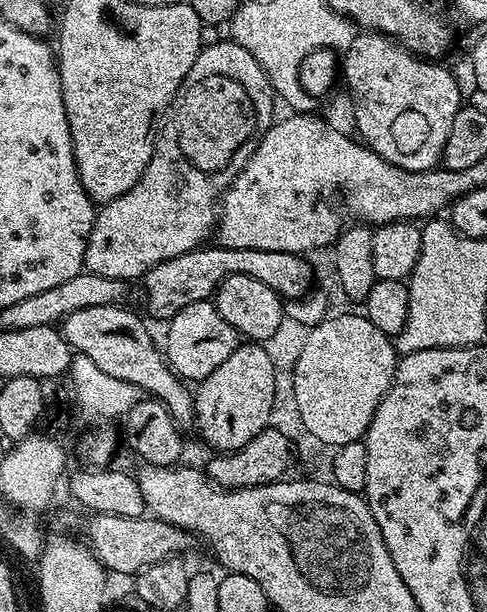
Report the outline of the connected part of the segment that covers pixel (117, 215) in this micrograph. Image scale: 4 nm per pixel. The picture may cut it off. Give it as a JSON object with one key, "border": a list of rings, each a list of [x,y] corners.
{"border":[[[223,39],[223,44],[207,43],[196,58],[192,70],[178,87],[174,102],[160,124],[152,150],[152,158],[136,186],[120,198],[101,205],[97,209],[92,234],[86,247],[85,271],[95,272],[104,278],[116,278],[123,282],[137,281],[145,277],[160,262],[176,258],[185,252],[205,245],[216,228],[216,213],[220,208],[222,193],[229,188],[230,176],[204,176],[202,158],[218,156],[218,142],[234,140],[234,126],[271,126],[275,123],[274,88],[268,82],[260,62],[233,40]]]}

